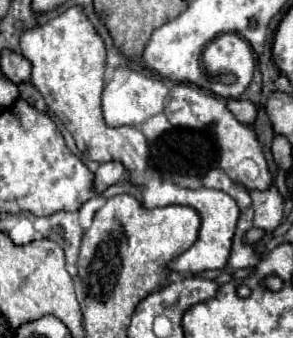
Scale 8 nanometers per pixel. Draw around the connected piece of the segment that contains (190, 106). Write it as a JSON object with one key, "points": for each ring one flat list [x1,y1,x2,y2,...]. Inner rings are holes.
{"points":[[176,83,176,85,172,85,172,89,168,93,164,115,176,127,192,127,192,129,214,127,216,129,216,141,220,145,220,167,234,183,246,187,248,191,254,191,254,189,256,191,268,191,272,187,274,179,268,171,268,163,266,163,262,145,256,139,256,133,248,125,242,125,240,121,236,121,236,117,226,109,226,103,222,99,210,95,208,91,202,91,196,85],[244,161,252,161,256,165,256,169,254,171,242,169]]}

